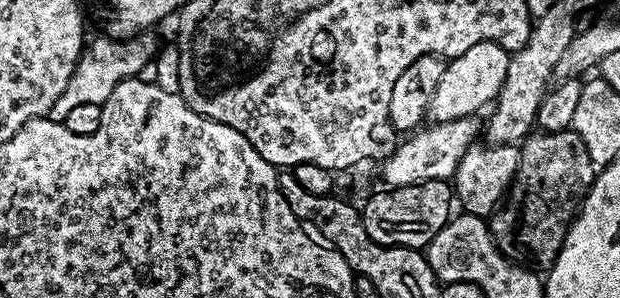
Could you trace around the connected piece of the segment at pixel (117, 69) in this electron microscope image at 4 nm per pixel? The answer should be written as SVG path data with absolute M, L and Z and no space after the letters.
M145 31L123 39L113 39L107 35L99 35L93 41L91 38L85 44L80 62L74 67L74 75L70 75L70 83L66 83L66 91L62 91L62 95L58 95L58 103L54 103L50 114L52 120L63 123L68 112L81 103L103 105L106 99L110 99L110 91L114 91L118 83L122 83L127 77L137 76L157 56L156 41L152 35Z

